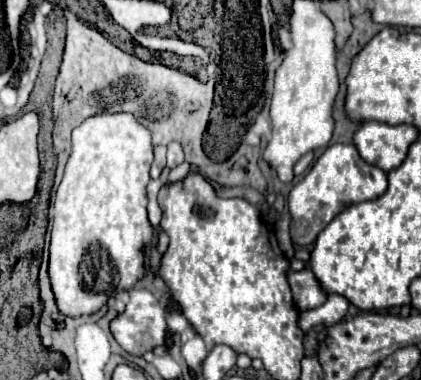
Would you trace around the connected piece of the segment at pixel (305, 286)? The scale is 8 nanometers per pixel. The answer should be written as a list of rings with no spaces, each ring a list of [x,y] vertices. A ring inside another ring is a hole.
[[[302,270],[302,272],[288,272],[288,282],[294,294],[294,302],[298,310],[312,310],[322,306],[328,300],[328,294],[320,290],[320,282],[316,282],[316,276],[312,270]]]

